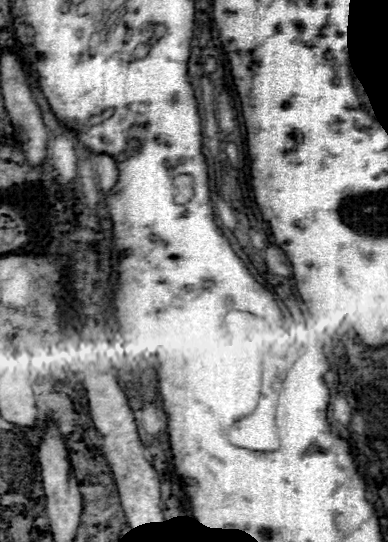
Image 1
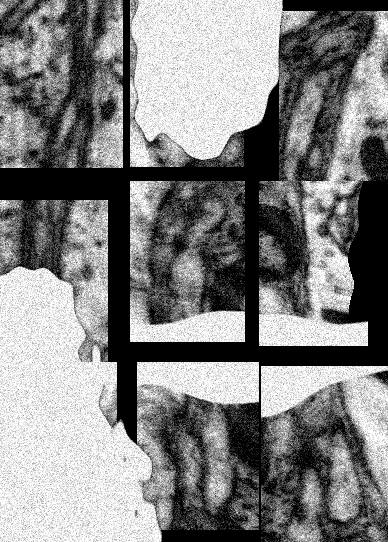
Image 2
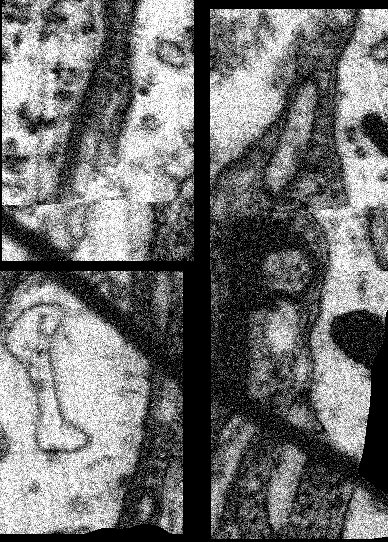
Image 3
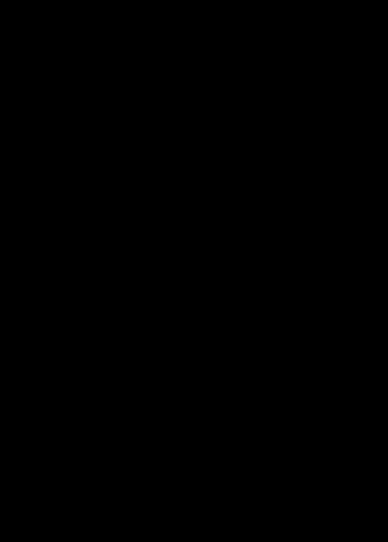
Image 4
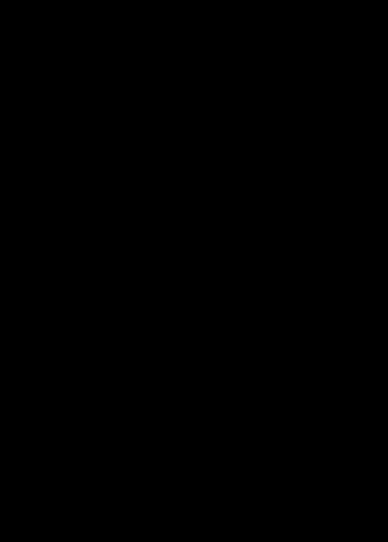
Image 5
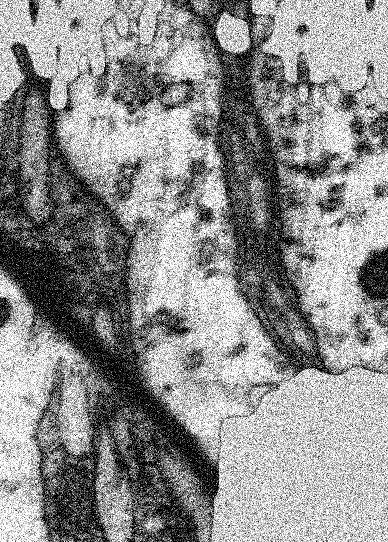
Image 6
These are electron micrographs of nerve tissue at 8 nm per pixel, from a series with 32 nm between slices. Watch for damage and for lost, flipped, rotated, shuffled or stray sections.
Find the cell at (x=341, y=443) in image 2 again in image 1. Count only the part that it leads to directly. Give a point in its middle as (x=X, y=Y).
(x=15, y=399)

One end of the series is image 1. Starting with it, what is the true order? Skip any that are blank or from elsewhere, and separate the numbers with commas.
1, 3, 6, 2

